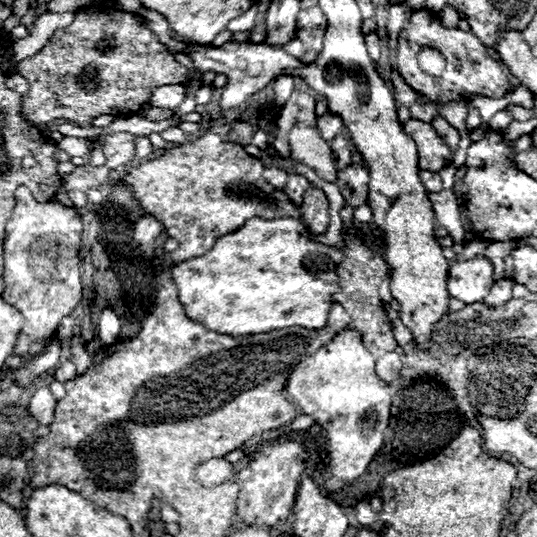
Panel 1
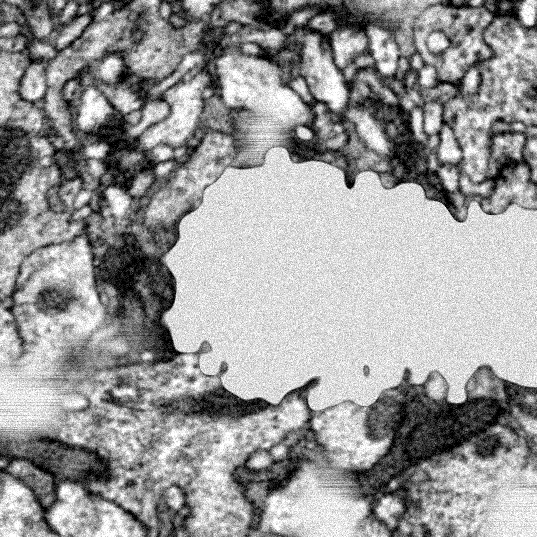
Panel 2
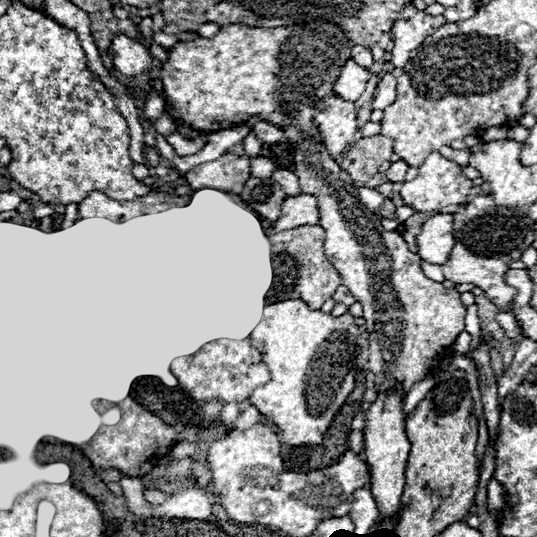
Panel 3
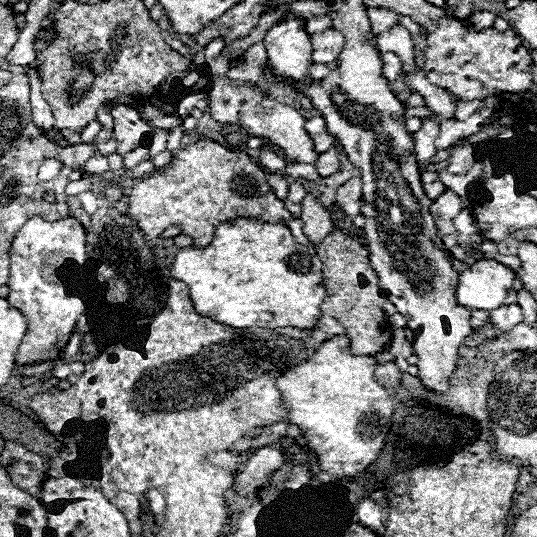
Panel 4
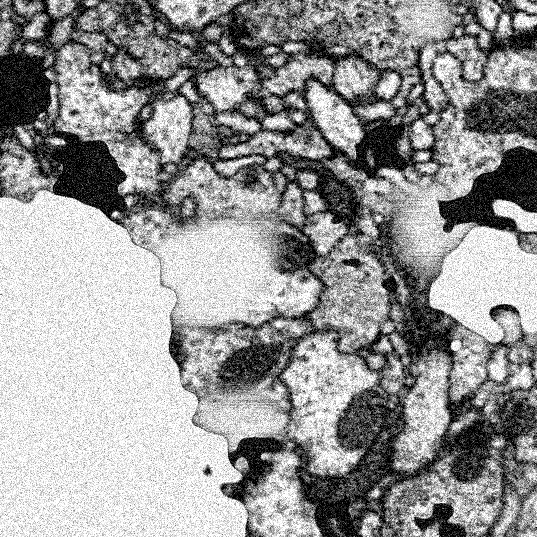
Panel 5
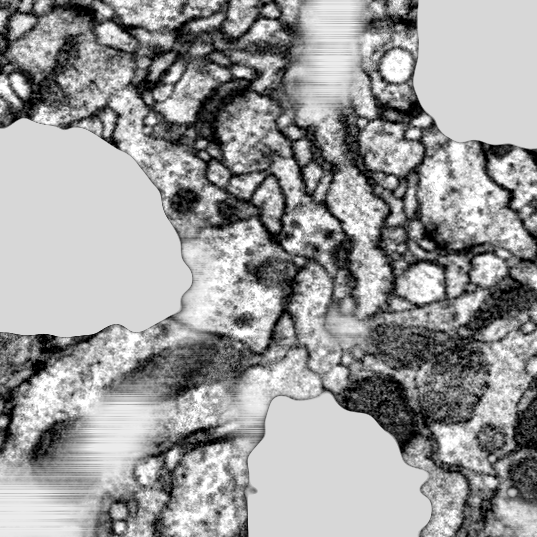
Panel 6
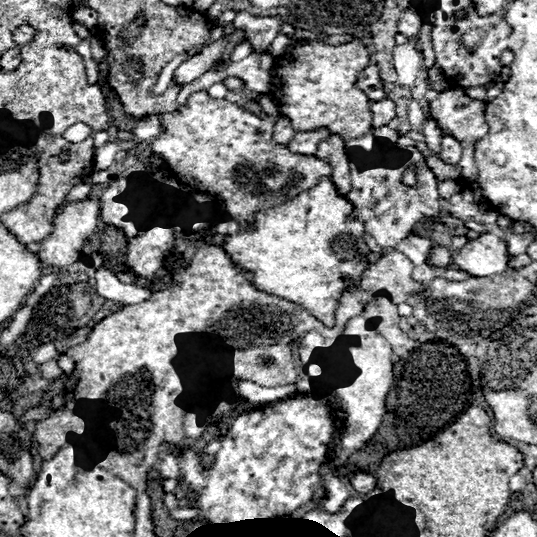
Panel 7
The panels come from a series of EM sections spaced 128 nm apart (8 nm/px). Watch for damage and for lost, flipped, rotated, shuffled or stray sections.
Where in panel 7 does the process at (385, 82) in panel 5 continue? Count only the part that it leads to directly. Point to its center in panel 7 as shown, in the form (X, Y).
(410, 23)

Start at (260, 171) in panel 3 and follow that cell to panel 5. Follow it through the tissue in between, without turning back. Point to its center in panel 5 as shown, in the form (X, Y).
(308, 181)

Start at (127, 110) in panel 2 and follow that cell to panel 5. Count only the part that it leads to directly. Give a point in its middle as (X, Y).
(96, 44)

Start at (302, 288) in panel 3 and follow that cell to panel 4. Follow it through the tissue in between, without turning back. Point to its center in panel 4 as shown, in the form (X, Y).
(355, 301)

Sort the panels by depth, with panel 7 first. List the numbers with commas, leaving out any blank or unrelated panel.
7, 6, 1, 4, 2, 5, 3

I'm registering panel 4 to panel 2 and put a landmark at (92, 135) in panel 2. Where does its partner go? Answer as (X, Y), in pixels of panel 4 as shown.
(77, 118)

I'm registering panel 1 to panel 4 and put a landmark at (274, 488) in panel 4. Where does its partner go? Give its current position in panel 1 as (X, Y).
(284, 491)

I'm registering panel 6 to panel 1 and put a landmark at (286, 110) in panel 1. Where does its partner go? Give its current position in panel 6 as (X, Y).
(239, 120)

